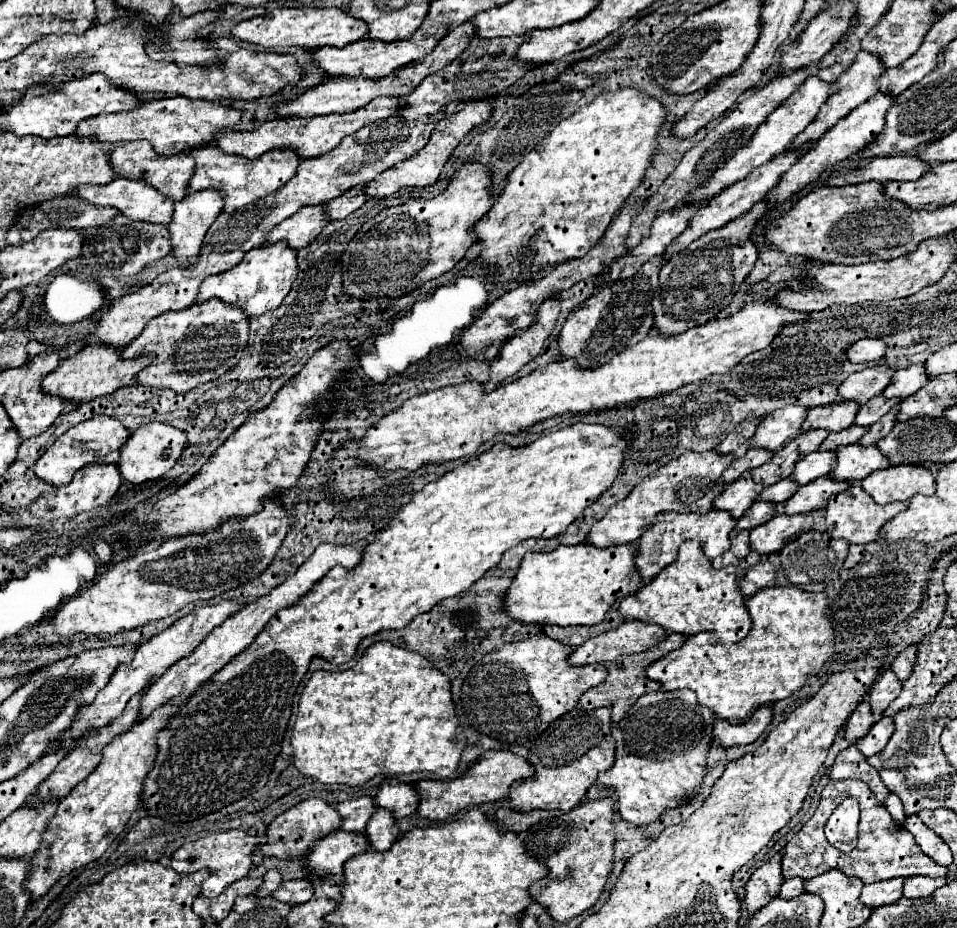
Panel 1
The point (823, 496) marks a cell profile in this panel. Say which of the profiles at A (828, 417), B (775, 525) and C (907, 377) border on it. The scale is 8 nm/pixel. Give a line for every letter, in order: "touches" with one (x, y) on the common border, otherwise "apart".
A: apart
B: touches (797, 514)
C: apart

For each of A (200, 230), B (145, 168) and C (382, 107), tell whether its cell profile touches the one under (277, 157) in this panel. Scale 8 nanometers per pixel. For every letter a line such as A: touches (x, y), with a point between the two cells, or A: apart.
A: touches (213, 189)
B: touches (193, 172)
C: touches (258, 155)

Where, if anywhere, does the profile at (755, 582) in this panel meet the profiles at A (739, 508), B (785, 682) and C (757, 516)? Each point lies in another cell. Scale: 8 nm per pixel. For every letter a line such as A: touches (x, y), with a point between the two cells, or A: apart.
A: apart
B: touches (759, 590)
C: apart

